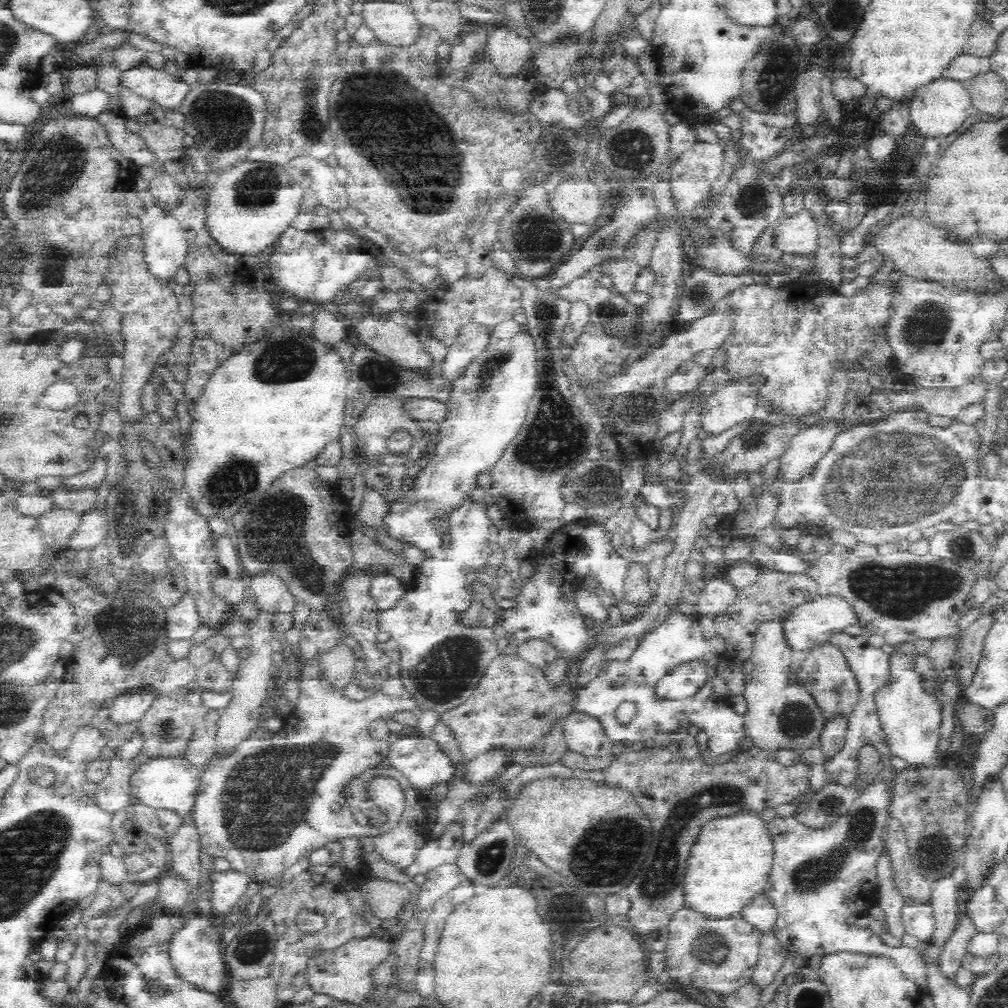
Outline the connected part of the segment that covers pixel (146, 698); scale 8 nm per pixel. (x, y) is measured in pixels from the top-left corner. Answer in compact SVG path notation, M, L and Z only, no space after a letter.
M149 689L122 694L110 704L107 718L118 728L124 725L139 725L142 716L152 706L155 698L155 694Z

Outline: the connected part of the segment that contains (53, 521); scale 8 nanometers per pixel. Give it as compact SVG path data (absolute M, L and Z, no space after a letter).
M54 505L52 510L40 514L35 520L38 522L44 542L50 546L60 545L64 548L84 518L85 514L66 508L56 508Z

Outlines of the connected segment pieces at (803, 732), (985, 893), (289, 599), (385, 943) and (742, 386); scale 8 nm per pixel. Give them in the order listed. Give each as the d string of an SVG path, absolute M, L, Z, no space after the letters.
M764 622L758 626L756 634L751 655L754 665L751 672L752 679L745 684L742 694L747 704L746 712L742 716L745 736L752 740L752 746L773 754L778 750L795 750L800 753L803 750L818 746L820 734L822 734L827 718L816 703L815 698L804 688L804 685L788 683L793 653L786 645L782 623Z
M982 884L970 894L966 904L966 912L972 915L974 925L979 933L989 933L1002 923L1006 915L1003 904L997 899L995 890Z
M271 570L253 576L249 585L247 594L255 601L258 610L272 612L272 614L292 612L297 604L284 580Z
M368 936L366 938L352 938L342 946L320 952L308 959L306 967L306 981L315 994L326 994L333 1001L360 1006L372 992L372 981L369 972L371 968L384 960L391 952L391 941L385 938Z
M744 378L729 382L713 392L704 402L700 411L702 430L708 437L715 437L733 426L743 423L756 411L757 390L760 378Z

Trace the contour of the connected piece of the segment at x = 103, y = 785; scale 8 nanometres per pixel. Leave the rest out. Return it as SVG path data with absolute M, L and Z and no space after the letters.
M112 757L109 761L108 774L98 784L94 798L98 807L113 815L132 804L129 797L129 778L135 769L132 767L132 761L118 757Z

